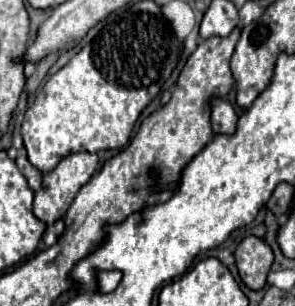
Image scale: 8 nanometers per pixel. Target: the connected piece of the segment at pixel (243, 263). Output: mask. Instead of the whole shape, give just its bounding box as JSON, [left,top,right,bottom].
[234,236,274,290]

